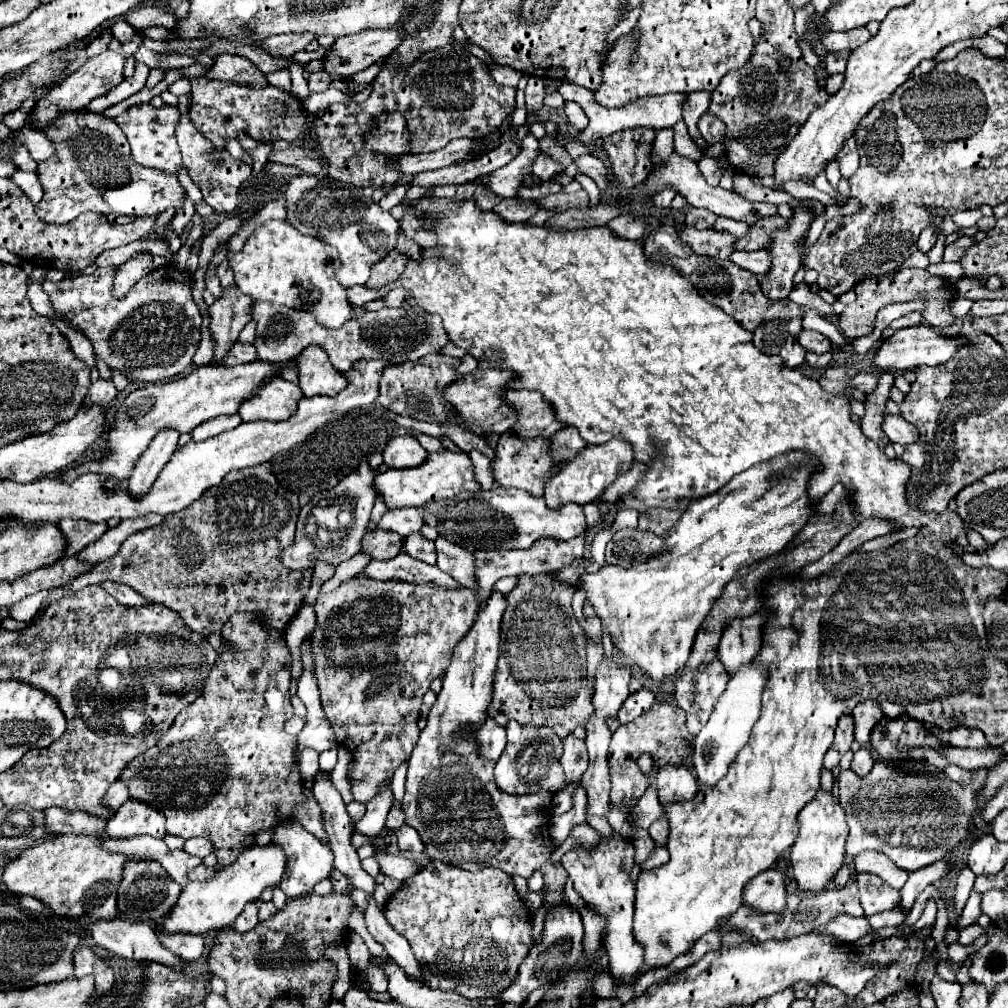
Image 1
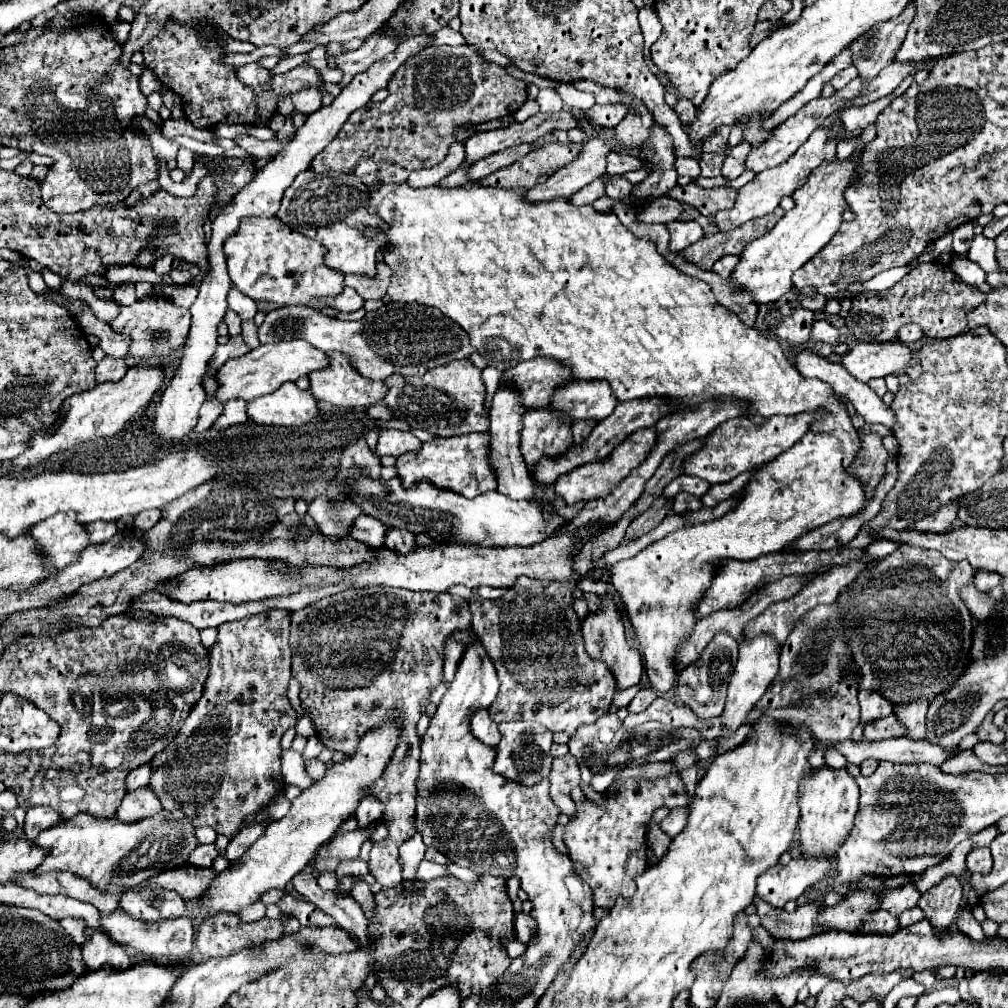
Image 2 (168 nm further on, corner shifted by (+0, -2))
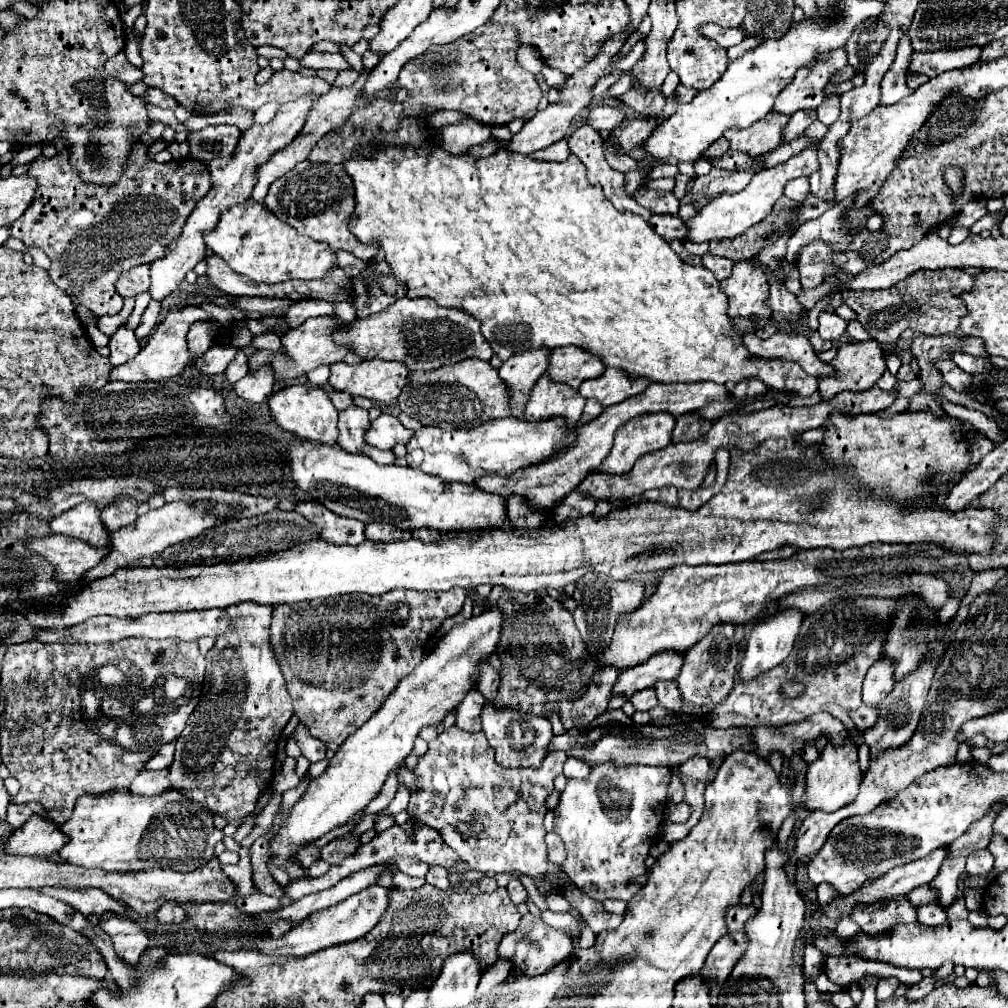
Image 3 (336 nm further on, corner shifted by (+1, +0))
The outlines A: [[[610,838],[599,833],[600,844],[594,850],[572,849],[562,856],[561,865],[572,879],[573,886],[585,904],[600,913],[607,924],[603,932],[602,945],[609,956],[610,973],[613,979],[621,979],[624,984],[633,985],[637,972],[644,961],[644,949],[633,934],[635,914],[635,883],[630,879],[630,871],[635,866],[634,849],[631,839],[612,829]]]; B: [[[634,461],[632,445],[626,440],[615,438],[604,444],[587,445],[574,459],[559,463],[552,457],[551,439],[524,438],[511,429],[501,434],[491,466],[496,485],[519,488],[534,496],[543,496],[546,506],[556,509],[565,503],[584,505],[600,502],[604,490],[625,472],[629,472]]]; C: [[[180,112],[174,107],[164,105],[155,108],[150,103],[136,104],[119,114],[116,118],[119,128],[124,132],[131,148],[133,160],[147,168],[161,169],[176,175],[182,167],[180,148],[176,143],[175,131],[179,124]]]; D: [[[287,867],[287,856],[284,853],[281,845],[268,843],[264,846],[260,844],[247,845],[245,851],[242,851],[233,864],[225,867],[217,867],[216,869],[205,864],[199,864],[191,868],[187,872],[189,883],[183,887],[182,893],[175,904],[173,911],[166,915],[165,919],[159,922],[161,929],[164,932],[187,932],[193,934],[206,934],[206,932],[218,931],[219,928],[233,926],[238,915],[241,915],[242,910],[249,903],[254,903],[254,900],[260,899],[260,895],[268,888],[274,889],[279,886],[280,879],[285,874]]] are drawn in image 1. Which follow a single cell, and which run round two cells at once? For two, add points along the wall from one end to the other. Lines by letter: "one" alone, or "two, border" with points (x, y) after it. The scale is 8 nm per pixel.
A: one
B: two, border (559, 463), (557, 471), (545, 484), (543, 495)
C: one
D: two, border (215, 869), (208, 879), (189, 881)

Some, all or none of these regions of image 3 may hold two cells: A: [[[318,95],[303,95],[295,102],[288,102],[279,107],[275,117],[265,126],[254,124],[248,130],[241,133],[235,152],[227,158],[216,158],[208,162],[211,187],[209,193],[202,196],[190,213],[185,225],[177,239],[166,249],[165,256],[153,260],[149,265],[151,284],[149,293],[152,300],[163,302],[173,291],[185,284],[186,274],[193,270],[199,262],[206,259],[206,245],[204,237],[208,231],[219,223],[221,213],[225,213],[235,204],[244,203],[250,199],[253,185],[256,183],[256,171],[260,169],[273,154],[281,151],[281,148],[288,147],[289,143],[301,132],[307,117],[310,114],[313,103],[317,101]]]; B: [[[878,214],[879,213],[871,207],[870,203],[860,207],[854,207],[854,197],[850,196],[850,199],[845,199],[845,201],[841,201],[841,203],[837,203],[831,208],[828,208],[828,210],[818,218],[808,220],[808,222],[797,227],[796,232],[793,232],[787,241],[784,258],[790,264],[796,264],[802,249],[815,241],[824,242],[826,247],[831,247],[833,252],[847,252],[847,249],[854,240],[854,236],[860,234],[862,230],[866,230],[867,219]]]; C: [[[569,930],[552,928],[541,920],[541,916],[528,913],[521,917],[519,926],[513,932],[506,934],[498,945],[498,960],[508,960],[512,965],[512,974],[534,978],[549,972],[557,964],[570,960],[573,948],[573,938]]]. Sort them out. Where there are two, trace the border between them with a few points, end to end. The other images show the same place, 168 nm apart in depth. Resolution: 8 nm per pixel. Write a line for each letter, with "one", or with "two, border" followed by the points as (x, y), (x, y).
A: one
B: one
C: one

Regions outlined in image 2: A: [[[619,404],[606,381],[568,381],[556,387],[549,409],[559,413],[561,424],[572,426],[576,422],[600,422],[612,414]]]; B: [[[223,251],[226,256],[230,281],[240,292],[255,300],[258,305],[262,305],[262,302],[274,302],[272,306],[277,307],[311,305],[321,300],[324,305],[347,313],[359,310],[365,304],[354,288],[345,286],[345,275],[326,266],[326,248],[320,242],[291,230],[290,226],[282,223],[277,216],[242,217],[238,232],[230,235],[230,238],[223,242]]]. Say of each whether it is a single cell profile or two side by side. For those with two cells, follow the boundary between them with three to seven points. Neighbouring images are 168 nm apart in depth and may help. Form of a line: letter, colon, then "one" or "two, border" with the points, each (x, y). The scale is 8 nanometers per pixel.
A: one
B: two, border (345, 286), (335, 297), (322, 300)

